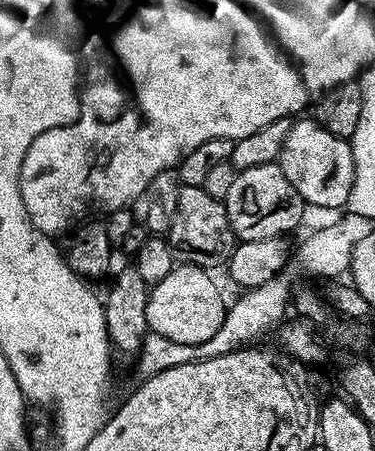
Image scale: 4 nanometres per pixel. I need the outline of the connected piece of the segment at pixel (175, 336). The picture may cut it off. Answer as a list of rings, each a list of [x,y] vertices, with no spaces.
[[[179,262],[165,279],[154,283],[145,310],[148,331],[177,344],[200,346],[209,340],[212,333],[223,325],[227,311],[227,300],[224,300],[220,288],[214,285],[210,274],[202,266]]]

